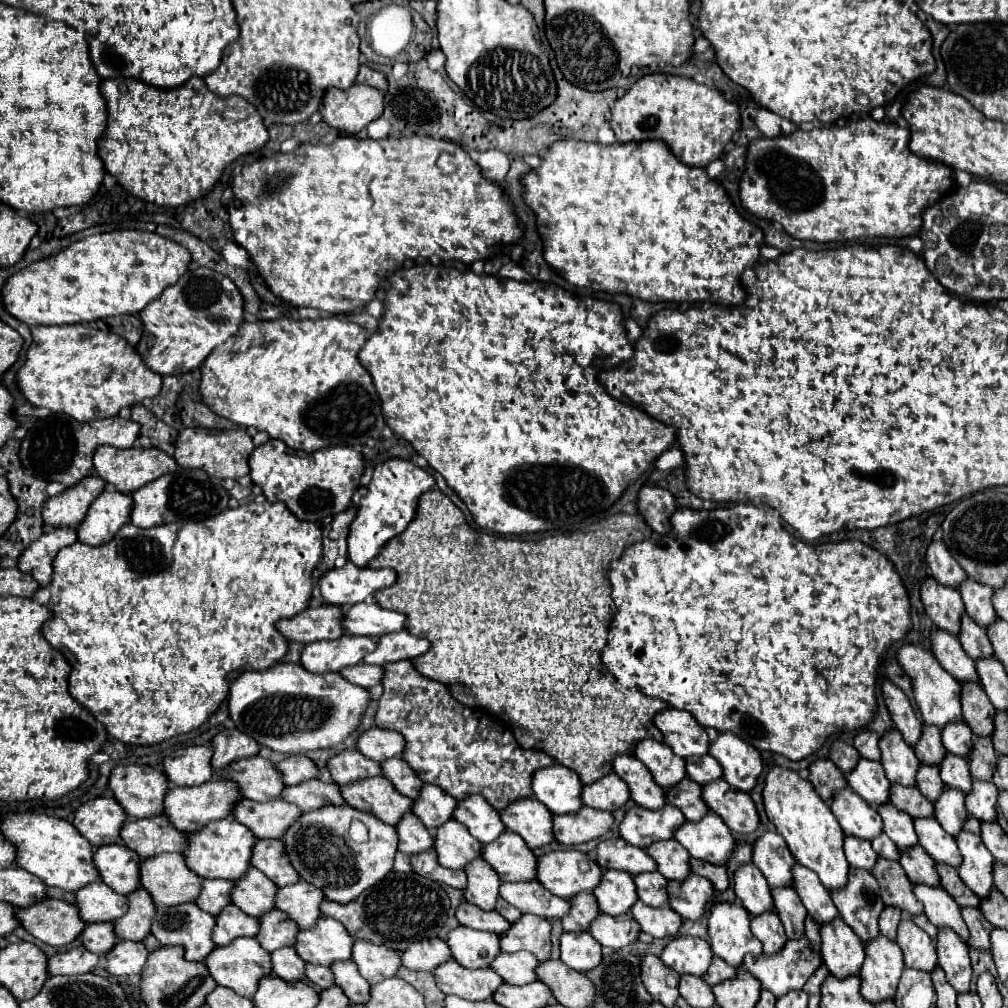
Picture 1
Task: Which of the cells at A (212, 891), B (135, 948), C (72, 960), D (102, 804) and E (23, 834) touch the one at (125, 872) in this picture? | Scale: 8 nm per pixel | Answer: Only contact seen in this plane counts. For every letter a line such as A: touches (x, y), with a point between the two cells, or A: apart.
A: apart
B: apart
C: apart
D: touches (108, 844)
E: touches (96, 865)

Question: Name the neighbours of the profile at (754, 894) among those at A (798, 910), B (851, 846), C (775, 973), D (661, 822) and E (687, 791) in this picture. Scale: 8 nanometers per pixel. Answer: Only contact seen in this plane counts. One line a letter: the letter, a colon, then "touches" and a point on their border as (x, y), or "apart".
A: touches (773, 899)
B: apart
C: apart
D: apart
E: apart

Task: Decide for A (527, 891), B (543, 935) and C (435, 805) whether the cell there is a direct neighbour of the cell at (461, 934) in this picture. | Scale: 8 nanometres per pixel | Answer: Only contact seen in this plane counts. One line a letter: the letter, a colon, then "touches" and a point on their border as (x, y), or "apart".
A: apart
B: touches (499, 943)
C: apart

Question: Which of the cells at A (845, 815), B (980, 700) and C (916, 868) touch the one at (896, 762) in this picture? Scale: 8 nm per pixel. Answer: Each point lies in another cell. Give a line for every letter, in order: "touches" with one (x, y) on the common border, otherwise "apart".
A: apart
B: apart
C: apart

